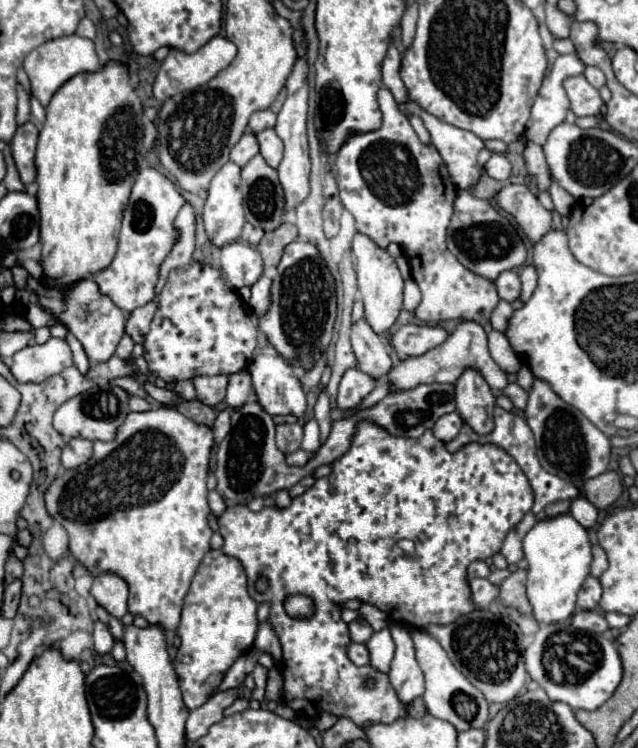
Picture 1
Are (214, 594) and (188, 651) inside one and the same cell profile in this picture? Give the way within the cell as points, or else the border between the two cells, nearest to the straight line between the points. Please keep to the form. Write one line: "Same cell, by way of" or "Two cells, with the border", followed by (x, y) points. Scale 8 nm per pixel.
Same cell, by way of (187, 602)

